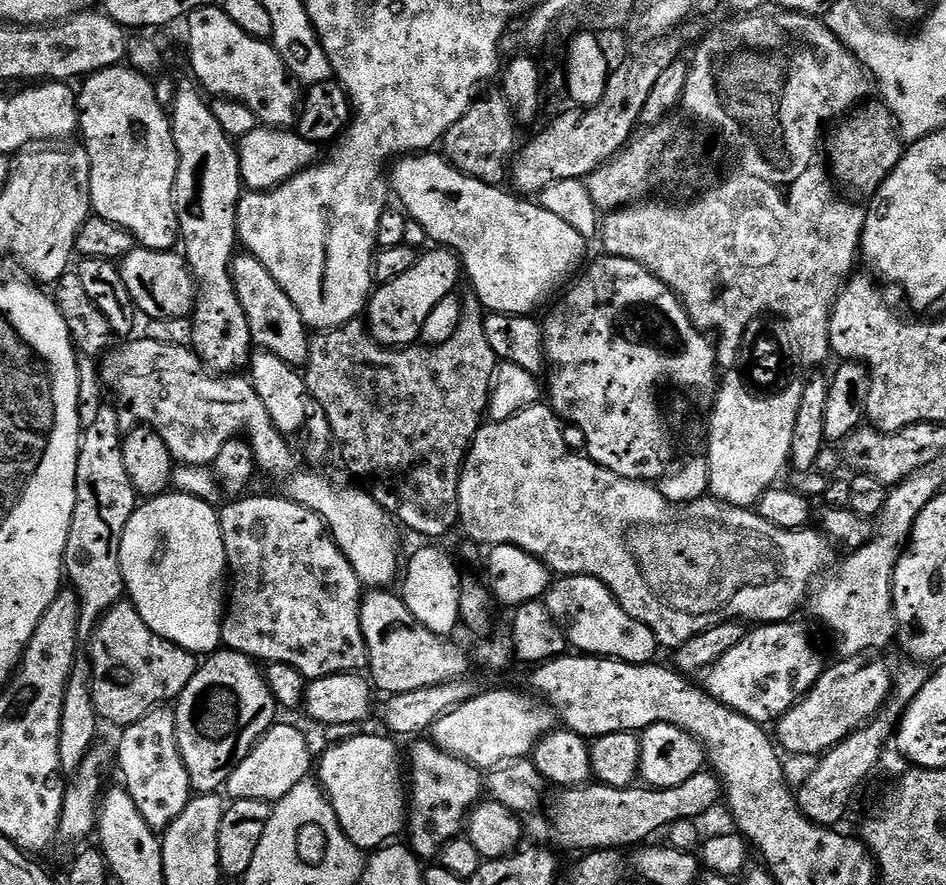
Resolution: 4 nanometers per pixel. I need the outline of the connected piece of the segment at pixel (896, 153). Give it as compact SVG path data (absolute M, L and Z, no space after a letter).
M865 103L857 107L839 125L841 128L837 130L836 137L832 140L832 152L830 148L830 168L835 179L849 184L856 192L868 192L868 194L875 193L889 172L896 169L896 163L906 151L896 120L892 117L892 111L884 107L883 103L875 103Z

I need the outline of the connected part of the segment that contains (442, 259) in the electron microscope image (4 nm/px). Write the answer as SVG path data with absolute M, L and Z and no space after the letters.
M439 246L425 251L406 274L394 278L394 282L379 285L373 291L366 309L366 323L371 334L385 348L407 349L420 340L422 326L426 326L426 317L442 298L457 291L456 283L462 280L462 265L455 252Z

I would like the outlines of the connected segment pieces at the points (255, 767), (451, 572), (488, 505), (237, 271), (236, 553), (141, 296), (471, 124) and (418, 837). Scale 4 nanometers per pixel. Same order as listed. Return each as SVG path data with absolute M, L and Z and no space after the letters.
M277 722L254 746L254 750L250 750L250 754L238 762L234 774L230 774L226 792L229 792L233 801L258 799L275 802L286 798L294 786L305 783L309 779L307 776L311 768L313 771L314 756L312 760L312 748L308 745L303 730L292 724Z
M420 548L409 560L407 557L406 571L402 576L402 584L404 580L402 599L410 614L414 614L414 618L418 618L418 622L422 622L426 630L445 638L451 637L453 635L451 632L462 624L460 619L462 575L460 576L459 567L461 568L461 565L452 552L451 554L443 552L440 548Z
M537 402L531 404L529 408L522 409L508 420L488 422L477 430L476 437L473 438L472 445L468 448L468 457L464 459L464 469L460 475L458 502L460 503L460 524L462 529L464 528L463 535L481 546L498 547L509 544L520 547L542 561L552 574L598 578L612 591L614 598L620 603L622 610L626 610L626 614L630 614L630 618L642 622L650 629L661 649L678 649L686 642L690 642L690 638L694 638L698 633L710 630L719 624L753 620L751 623L759 626L791 621L795 617L792 615L795 614L796 607L803 600L805 603L806 597L813 587L812 579L819 572L827 573L833 567L833 545L829 538L819 531L780 529L768 521L759 519L755 511L746 508L732 508L715 498L705 498L689 504L674 506L663 496L655 483L647 480L627 480L598 466L593 460L589 460L587 455L580 453L579 456L578 453L571 452L568 449L568 440L564 437L563 427L565 428L565 425L554 409L547 403Z
M237 254L232 257L232 281L238 294L238 302L242 302L242 310L246 310L246 322L250 322L250 334L253 345L259 351L273 352L297 370L303 369L310 354L310 329L305 324L302 314L298 314L298 306L286 298L286 290L274 282L270 270L249 254Z
M245 495L243 498L233 499L232 504L225 503L219 509L220 525L222 526L222 542L226 546L226 558L230 573L230 591L226 596L226 611L224 625L222 626L222 644L225 649L241 652L251 656L257 662L268 664L285 664L294 670L298 670L309 681L321 680L334 674L350 672L359 673L367 669L368 647L362 634L362 622L360 621L360 602L362 599L362 585L358 574L354 574L354 566L346 558L346 554L336 544L332 533L328 531L328 523L314 510L302 506L298 502L277 496L252 496Z
M138 246L119 261L118 267L126 290L130 290L130 298L136 303L137 313L144 315L145 312L148 320L187 320L196 311L198 281L179 251L163 252Z
M503 95L483 96L470 106L470 110L466 110L462 119L444 136L442 154L455 168L462 170L462 174L500 186L505 183L510 165L518 151L518 125Z
M428 738L415 741L412 749L406 752L406 776L410 781L408 796L408 818L406 821L407 843L421 861L435 861L446 846L446 842L457 839L465 831L468 815L480 803L486 792L486 776L481 769L474 767L469 760L458 758L446 750L442 750Z

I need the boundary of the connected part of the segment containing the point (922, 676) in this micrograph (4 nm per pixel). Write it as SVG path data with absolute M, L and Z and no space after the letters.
M904 662L899 669L895 669L892 678L892 693L888 695L888 703L868 721L860 727L857 732L850 733L841 744L835 744L829 752L823 753L815 761L816 769L809 774L804 780L804 785L798 788L795 793L796 803L799 804L800 809L804 812L804 817L807 820L812 820L816 824L823 824L825 826L836 826L839 825L839 820L843 818L848 812L848 803L852 800L852 795L856 792L856 787L875 770L880 764L880 751L884 747L889 747L890 741L896 735L896 729L900 726L900 718L903 716L905 710L910 706L910 702L914 702L914 698L918 694L918 690L922 690L922 686L926 686L928 677L930 675L929 669L923 663L920 662Z

